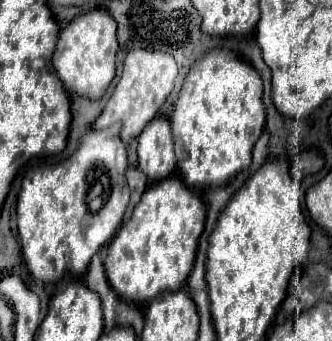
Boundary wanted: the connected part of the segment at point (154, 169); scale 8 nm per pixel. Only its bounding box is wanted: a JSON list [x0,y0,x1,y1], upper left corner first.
[138,116,176,182]

